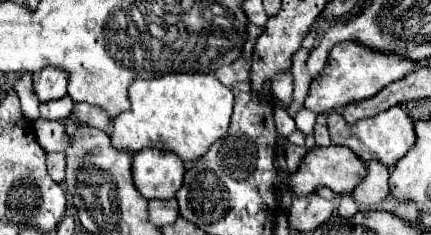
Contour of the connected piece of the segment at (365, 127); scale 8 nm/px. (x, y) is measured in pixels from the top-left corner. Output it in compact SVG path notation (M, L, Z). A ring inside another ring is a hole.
M401 105L391 107L385 113L379 113L371 119L363 119L357 121L353 125L345 123L345 121L329 121L329 133L331 133L331 141L335 145L345 145L351 151L355 151L365 163L369 163L371 159L379 159L383 161L387 167L393 167L415 143L415 129L413 129L413 119L407 115L407 111Z

